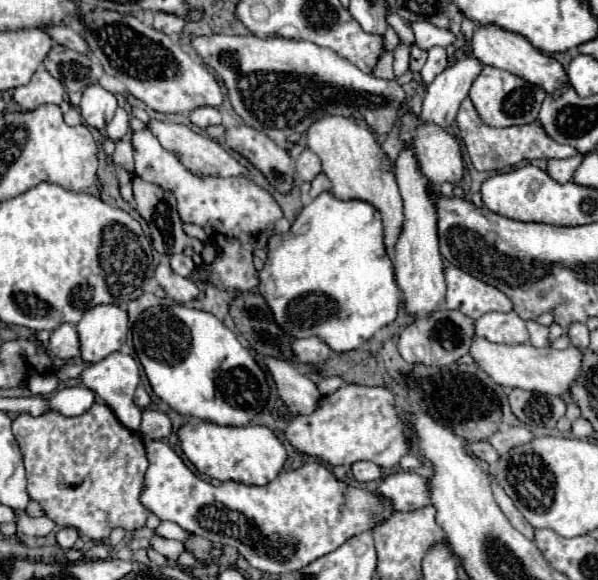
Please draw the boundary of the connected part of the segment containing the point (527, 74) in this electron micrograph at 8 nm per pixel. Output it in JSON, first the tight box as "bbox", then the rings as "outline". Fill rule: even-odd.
{"bbox":[470,24,568,94],"outline":[[[484,24],[480,26],[472,40],[470,40],[470,48],[472,48],[472,54],[486,66],[494,66],[494,68],[500,68],[500,70],[508,70],[520,78],[524,78],[526,82],[532,82],[532,84],[538,84],[540,88],[544,88],[546,92],[554,92],[554,94],[560,94],[568,82],[566,78],[566,72],[562,68],[562,64],[558,60],[554,60],[552,56],[544,56],[540,50],[536,50],[522,34],[516,34],[516,32],[510,32],[510,30],[504,30],[496,24]]]}

